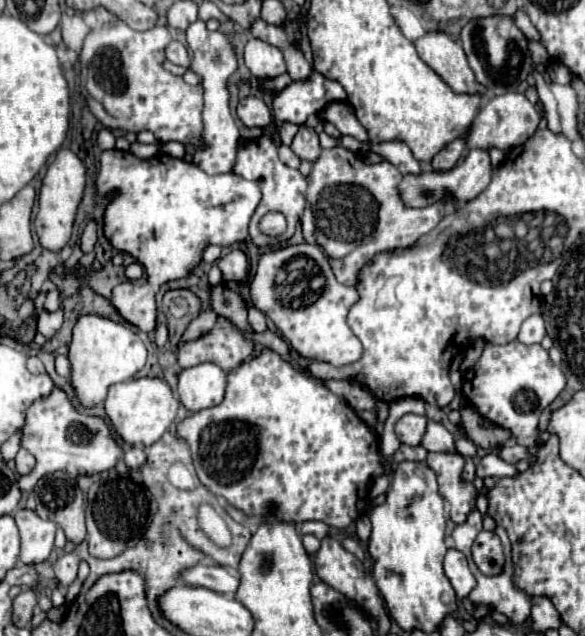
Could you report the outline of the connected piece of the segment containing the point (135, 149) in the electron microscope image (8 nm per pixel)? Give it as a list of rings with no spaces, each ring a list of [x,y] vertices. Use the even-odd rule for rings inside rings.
[[[134,143],[134,145],[130,147],[130,151],[132,151],[136,157],[140,157],[140,159],[150,159],[150,157],[154,157],[154,155],[158,153],[158,145],[156,145],[156,143],[154,143],[154,145]]]

